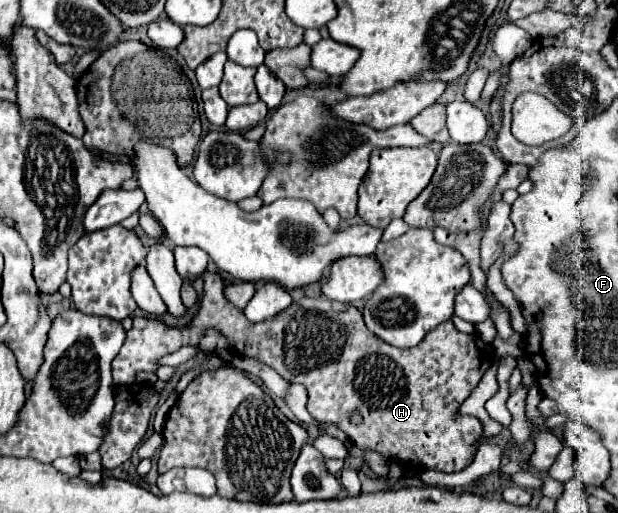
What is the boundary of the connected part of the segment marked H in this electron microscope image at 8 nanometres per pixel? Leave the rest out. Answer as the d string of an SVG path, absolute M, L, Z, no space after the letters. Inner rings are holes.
M205 276L201 306L193 316L187 328L167 326L165 322L151 318L147 314L133 318L133 328L127 332L127 338L113 360L113 382L115 384L135 384L137 372L155 374L159 368L159 360L167 354L173 354L185 344L199 344L209 328L219 330L231 344L233 356L255 358L273 370L277 370L285 380L299 382L307 388L309 400L307 410L319 422L329 422L341 428L349 440L365 450L377 450L385 458L399 456L403 462L417 468L431 468L441 472L457 472L471 464L475 456L475 442L481 438L481 420L477 416L459 416L459 406L467 400L467 396L477 388L485 370L493 364L493 346L483 342L477 334L461 334L451 320L439 324L439 328L431 330L417 346L413 348L397 348L391 346L373 332L367 332L363 324L361 312L353 304L343 304L327 298L303 298L293 302L287 310L279 312L275 318L263 322L249 322L241 310L233 304L227 304L223 296L223 282L219 276ZM353 408L363 412L363 422L359 426L351 424L349 416Z

